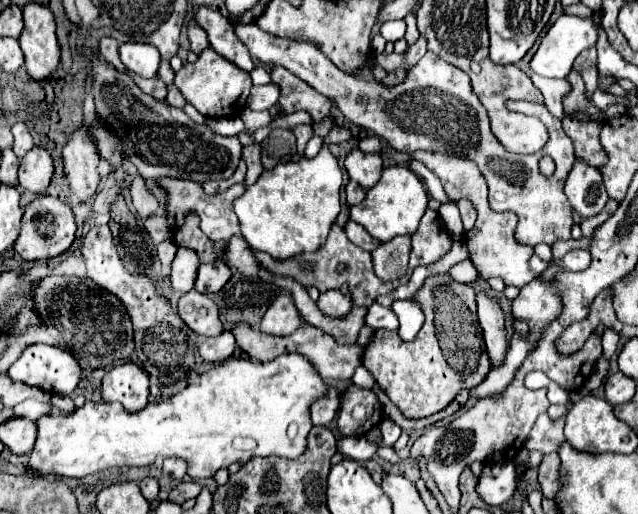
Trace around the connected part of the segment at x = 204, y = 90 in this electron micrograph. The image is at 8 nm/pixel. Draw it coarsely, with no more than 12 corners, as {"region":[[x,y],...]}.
{"region":[[206,48],[174,78],[208,118],[244,110],[250,74]]}

